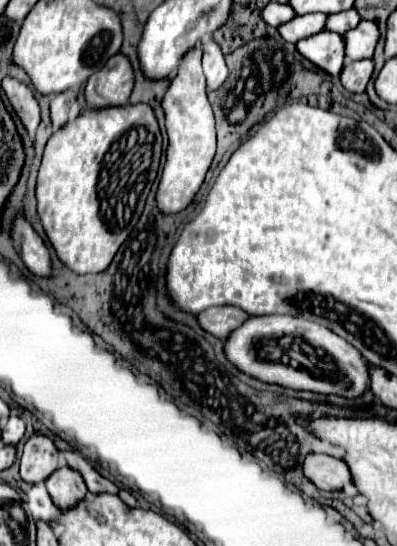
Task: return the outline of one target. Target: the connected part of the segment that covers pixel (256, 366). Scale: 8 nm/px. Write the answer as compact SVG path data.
M291 315L249 317L223 343L225 357L245 375L293 391L357 399L369 389L369 361L331 329Z

